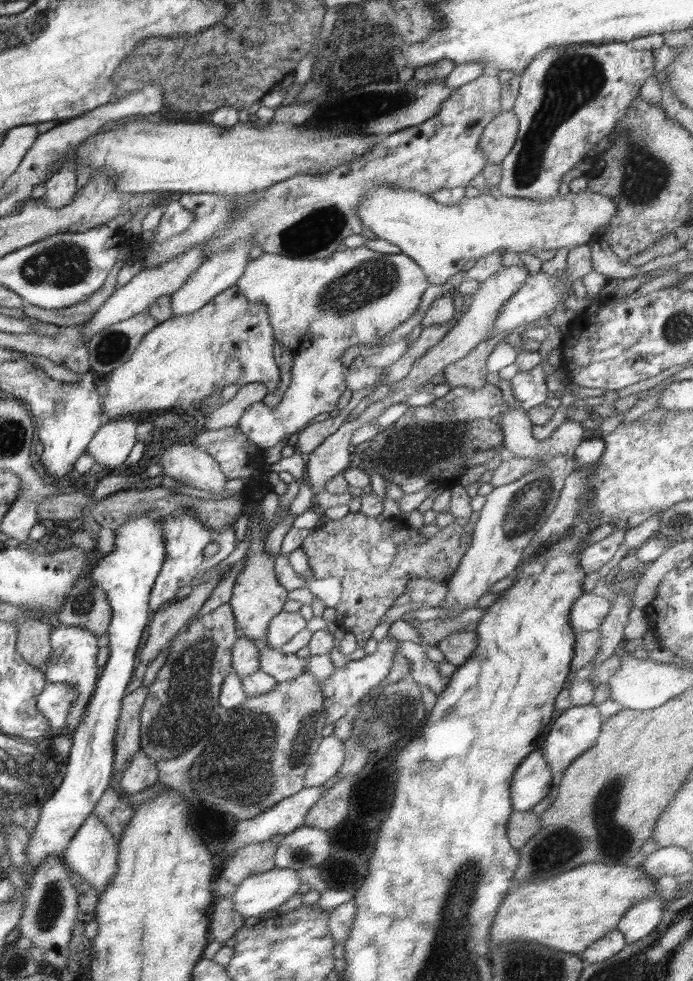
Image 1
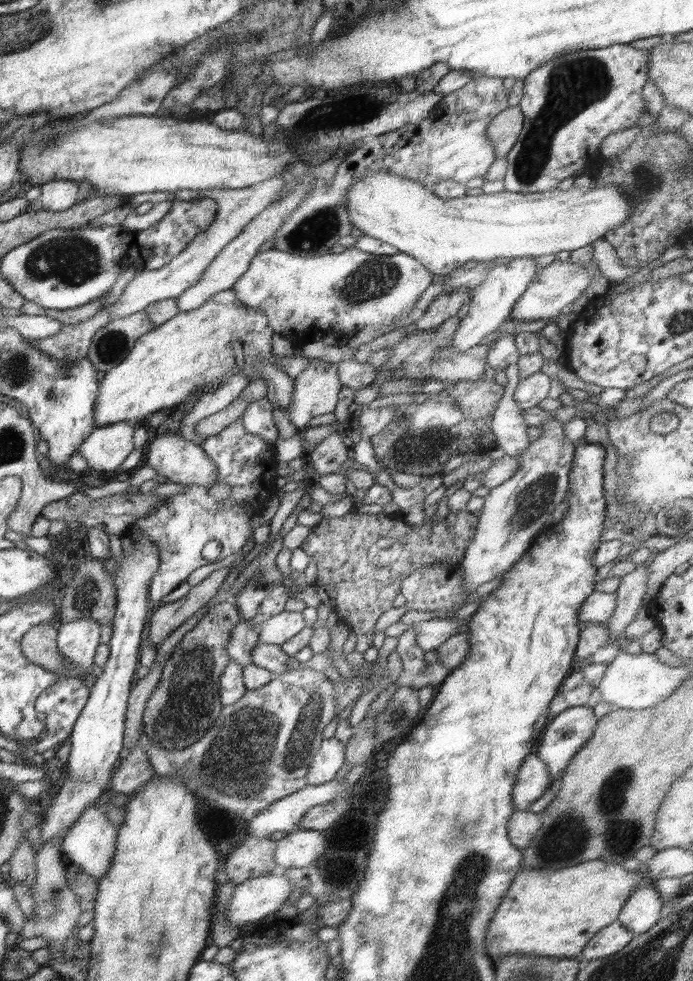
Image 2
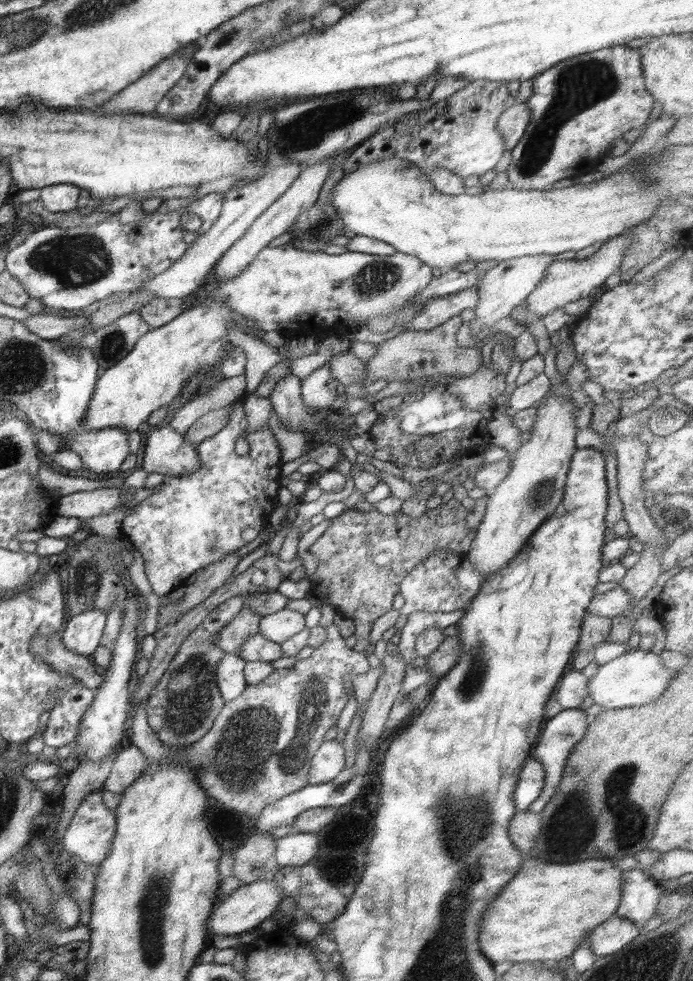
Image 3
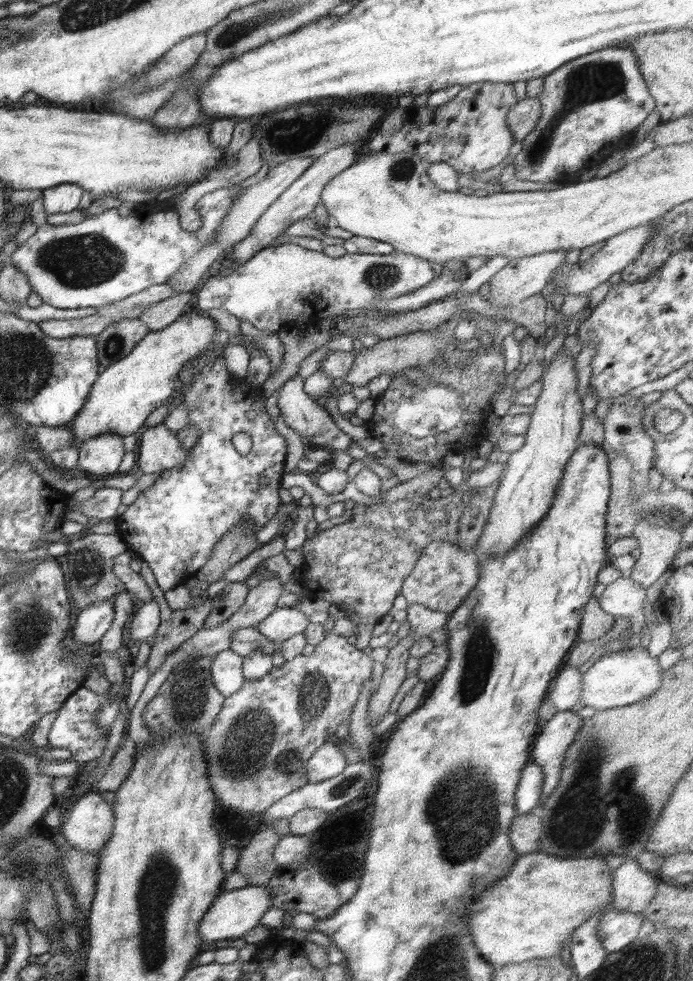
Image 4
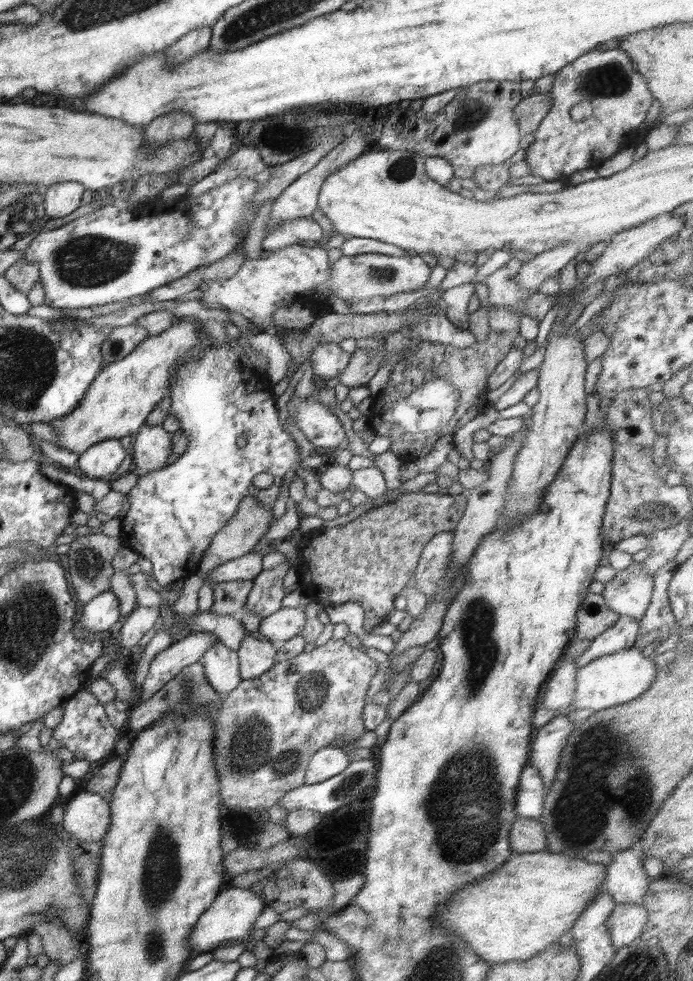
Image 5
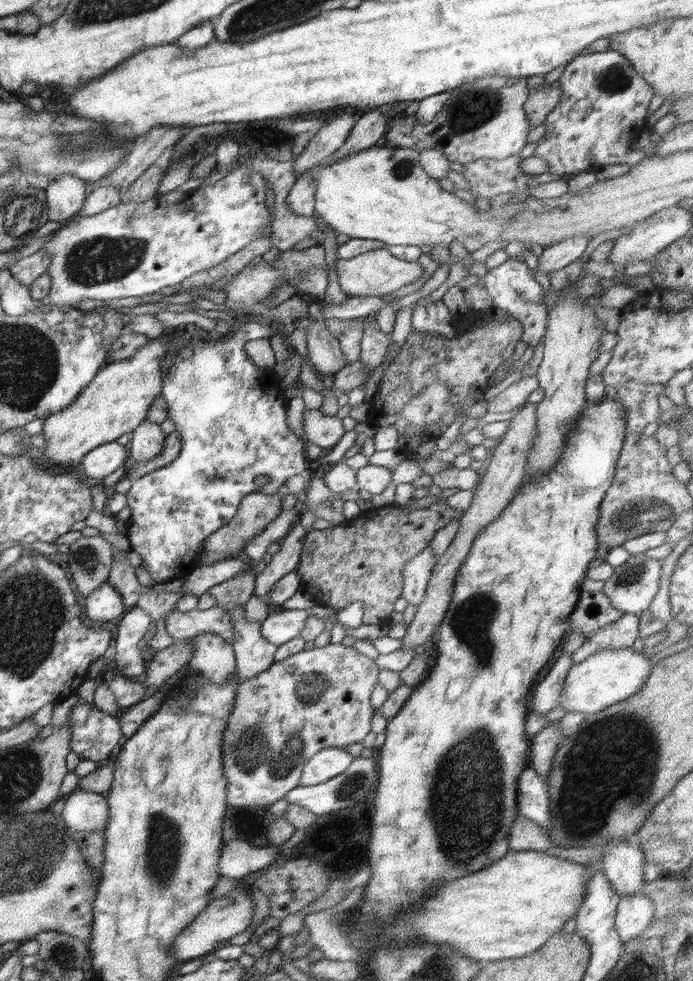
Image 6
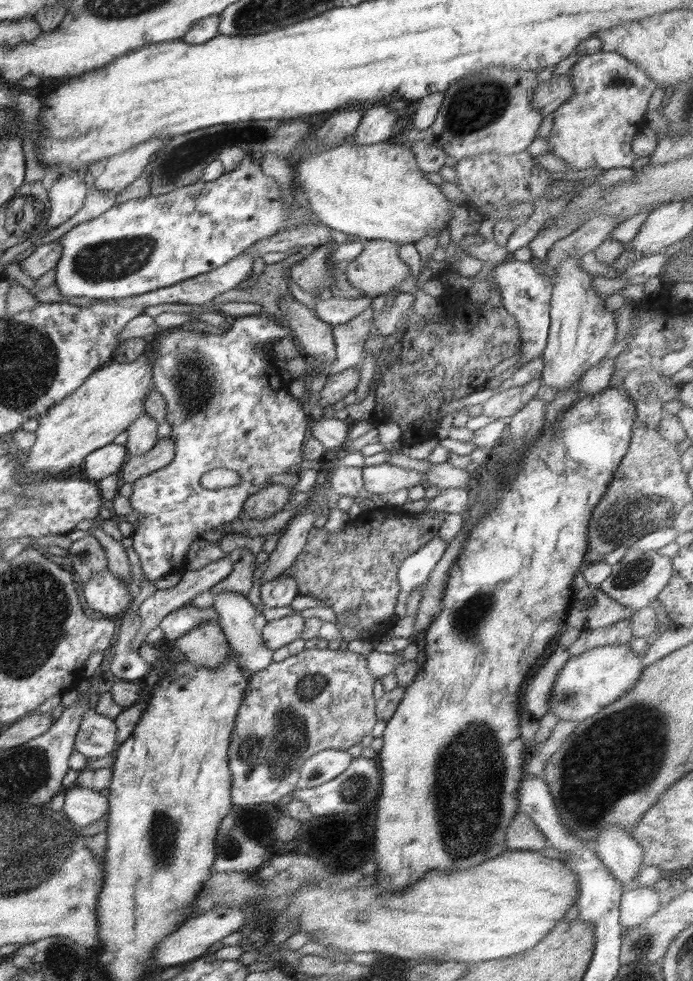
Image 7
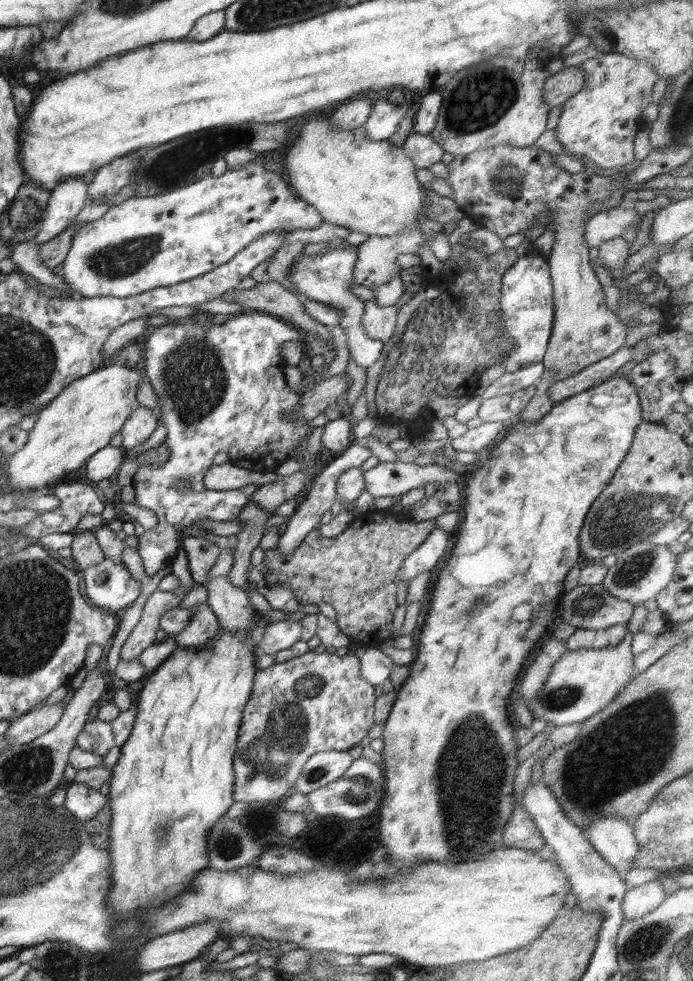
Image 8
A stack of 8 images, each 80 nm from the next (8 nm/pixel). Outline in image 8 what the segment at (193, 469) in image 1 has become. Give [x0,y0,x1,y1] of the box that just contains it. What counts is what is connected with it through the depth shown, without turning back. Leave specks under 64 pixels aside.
[119,403,160,451]

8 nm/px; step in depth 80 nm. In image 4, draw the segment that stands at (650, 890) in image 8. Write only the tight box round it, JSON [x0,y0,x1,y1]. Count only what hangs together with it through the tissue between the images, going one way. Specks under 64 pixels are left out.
[598,908,646,953]

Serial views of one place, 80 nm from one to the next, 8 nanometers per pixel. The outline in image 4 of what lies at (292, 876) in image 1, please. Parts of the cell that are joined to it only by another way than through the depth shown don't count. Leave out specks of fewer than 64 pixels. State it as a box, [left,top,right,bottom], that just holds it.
[198,885,273,944]

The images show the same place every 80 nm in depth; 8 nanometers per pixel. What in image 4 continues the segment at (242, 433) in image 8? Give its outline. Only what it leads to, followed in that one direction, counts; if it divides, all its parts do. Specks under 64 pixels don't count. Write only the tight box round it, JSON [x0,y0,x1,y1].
[116,359,288,592]

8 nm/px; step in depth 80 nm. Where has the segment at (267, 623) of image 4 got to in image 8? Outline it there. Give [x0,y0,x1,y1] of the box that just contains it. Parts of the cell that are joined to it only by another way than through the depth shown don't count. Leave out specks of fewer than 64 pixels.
[257,619,302,656]

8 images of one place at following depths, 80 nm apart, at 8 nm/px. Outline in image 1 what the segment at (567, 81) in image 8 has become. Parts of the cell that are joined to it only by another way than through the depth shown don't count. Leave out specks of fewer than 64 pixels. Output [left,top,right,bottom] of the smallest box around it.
[479,109,519,164]

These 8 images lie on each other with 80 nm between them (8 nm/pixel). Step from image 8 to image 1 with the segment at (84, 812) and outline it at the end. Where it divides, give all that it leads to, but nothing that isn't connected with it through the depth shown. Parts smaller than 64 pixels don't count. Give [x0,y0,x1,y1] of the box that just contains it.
[62,814,118,895]

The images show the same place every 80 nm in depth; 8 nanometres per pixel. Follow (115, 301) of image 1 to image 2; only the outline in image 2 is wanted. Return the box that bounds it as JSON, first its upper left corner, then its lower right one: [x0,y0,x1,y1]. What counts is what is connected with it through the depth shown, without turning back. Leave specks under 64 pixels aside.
[109,172,288,319]

